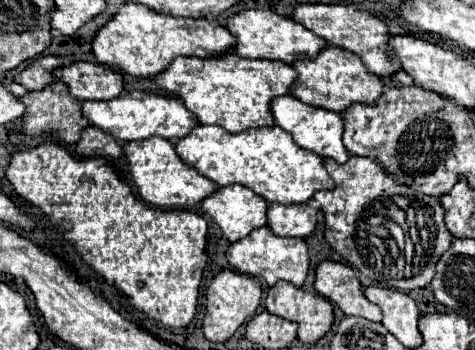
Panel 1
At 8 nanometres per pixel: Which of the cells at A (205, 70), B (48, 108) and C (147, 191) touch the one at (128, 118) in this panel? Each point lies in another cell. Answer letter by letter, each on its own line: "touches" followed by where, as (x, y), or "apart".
A: touches (184, 105)
B: touches (84, 115)
C: touches (150, 137)

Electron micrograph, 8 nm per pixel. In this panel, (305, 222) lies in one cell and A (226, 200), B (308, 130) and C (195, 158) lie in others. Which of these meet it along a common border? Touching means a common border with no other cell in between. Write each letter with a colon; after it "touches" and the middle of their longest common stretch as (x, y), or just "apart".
A: touches (266, 214)
B: apart
C: touches (287, 204)

